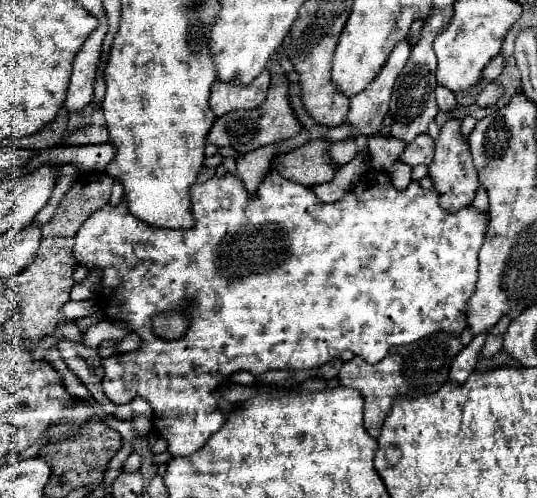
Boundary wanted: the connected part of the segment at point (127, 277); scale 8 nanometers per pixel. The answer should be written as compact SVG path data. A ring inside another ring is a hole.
M278 169L268 171L268 175L260 181L254 195L246 191L246 185L242 179L238 179L232 173L226 173L222 177L212 177L200 185L194 183L190 187L190 199L192 199L194 225L190 229L164 229L164 227L148 225L136 219L134 215L130 215L126 197L122 197L122 201L116 207L108 203L106 207L94 211L82 223L82 227L78 229L74 237L74 249L72 249L76 263L88 267L88 271L100 273L100 285L104 289L104 297L108 297L104 299L102 309L108 309L108 317L112 321L120 321L132 327L132 331L140 337L140 347L136 351L102 359L104 393L116 405L130 403L136 397L146 399L154 409L154 429L162 439L166 439L168 443L166 451L172 457L192 455L208 441L212 433L216 433L222 427L224 415L218 413L218 401L212 397L212 391L218 385L226 383L234 371L250 371L252 375L258 377L274 369L290 369L290 371L312 369L312 367L324 365L330 359L336 359L346 349L354 351L354 355L360 355L364 361L374 365L388 353L392 345L408 345L440 329L458 335L468 325L466 307L478 281L478 251L486 239L488 211L480 211L474 205L466 205L466 209L458 209L458 211L446 211L444 207L438 205L438 191L424 189L420 187L418 181L410 181L406 189L396 189L392 185L390 175L382 171L370 171L368 177L356 183L354 189L350 189L340 201L334 201L334 203L320 201L312 187L286 179L284 175L278 173ZM174 309L188 319L188 329L180 339L174 339L174 341L160 339L154 333L152 321L156 315L164 311L174 311Z

